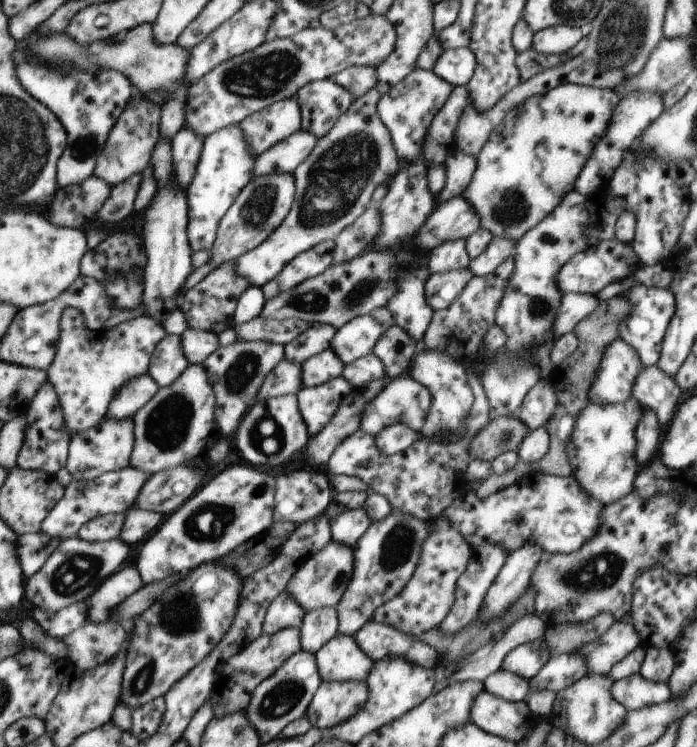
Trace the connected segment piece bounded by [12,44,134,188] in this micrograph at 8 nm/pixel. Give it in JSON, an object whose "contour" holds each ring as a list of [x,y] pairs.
{"contour":[[[14,44],[12,49],[12,58],[15,62],[18,78],[21,82],[26,82],[26,90],[34,94],[34,98],[42,98],[42,104],[45,104],[61,120],[64,128],[67,130],[67,148],[64,149],[62,156],[57,162],[57,183],[60,188],[68,185],[75,185],[85,181],[93,174],[96,168],[98,157],[105,150],[105,142],[109,138],[110,132],[116,128],[117,121],[125,112],[129,101],[134,97],[134,88],[122,73],[114,71],[100,71],[99,73],[75,73],[74,75],[64,76],[50,69],[45,63],[36,64],[36,60],[29,56],[23,50],[22,44]]]}

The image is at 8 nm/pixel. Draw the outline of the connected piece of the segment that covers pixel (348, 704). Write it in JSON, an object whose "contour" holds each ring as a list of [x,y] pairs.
{"contour":[[[322,681],[310,701],[306,717],[312,727],[331,729],[358,714],[368,699],[366,683]]]}

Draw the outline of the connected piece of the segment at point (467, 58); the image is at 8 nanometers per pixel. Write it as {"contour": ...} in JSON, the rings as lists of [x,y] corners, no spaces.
{"contour":[[[459,47],[443,51],[432,71],[455,87],[466,87],[476,65],[474,53],[468,47]]]}

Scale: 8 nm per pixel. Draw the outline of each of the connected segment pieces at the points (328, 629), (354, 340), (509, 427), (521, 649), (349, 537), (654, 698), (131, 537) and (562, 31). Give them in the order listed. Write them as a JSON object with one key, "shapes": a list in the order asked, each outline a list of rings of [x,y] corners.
{"shapes":[[[[335,607],[317,608],[306,612],[300,625],[301,650],[316,654],[333,636],[339,627]]],[[[386,308],[353,318],[341,326],[330,339],[332,349],[344,365],[373,352],[378,339],[395,324],[392,313]]],[[[501,416],[479,430],[466,448],[472,460],[492,462],[503,452],[518,452],[520,443],[529,432],[516,416]]],[[[544,638],[523,643],[510,650],[502,661],[501,668],[517,674],[527,681],[549,661],[550,653]]],[[[362,509],[344,510],[339,514],[330,511],[329,515],[332,541],[351,549],[371,525],[371,520]]],[[[640,673],[613,682],[611,695],[627,711],[635,711],[657,705],[670,699],[671,692],[666,683],[646,680]]],[[[144,509],[128,510],[118,537],[129,545],[138,544],[154,533],[164,518],[159,512],[150,512]]],[[[556,25],[533,33],[533,49],[545,55],[562,54],[582,40],[586,30],[568,25]]]]}

